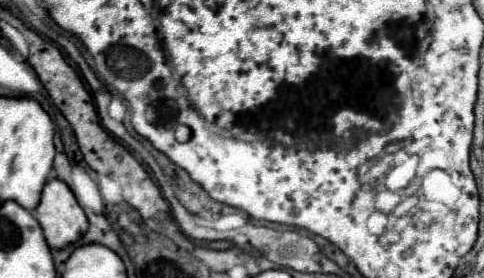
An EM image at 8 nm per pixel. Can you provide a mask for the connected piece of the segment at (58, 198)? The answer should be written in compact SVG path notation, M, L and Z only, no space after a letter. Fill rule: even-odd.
M57 178L47 180L41 204L33 210L33 216L39 220L47 244L57 250L77 242L89 228L87 216L73 192Z

